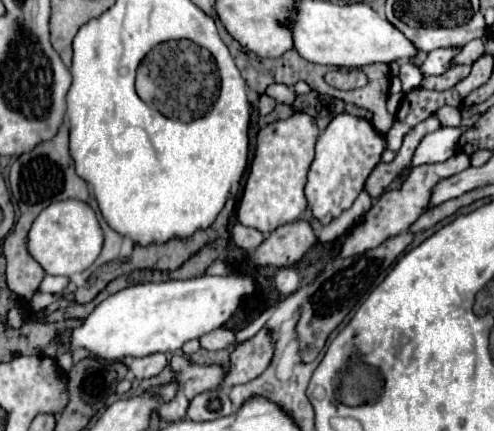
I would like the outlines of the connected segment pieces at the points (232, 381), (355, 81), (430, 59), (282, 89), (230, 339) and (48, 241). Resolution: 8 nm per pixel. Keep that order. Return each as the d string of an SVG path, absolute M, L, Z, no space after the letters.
M263 327L253 339L243 341L231 353L231 367L223 385L239 385L259 377L271 363L275 351L275 339L267 327Z
M349 69L349 71L329 71L325 75L325 81L335 89L357 89L367 83L367 77L361 69Z
M435 49L427 55L425 63L421 65L421 73L423 75L443 75L449 67L451 67L451 59L453 53L459 53L459 49Z
M277 83L267 89L267 95L273 97L277 103L283 103L283 105L291 105L295 101L295 97L297 97L297 93L291 87L277 85Z
M219 327L207 335L203 335L201 339L201 347L203 349L209 349L209 351L217 351L217 349L227 349L227 347L233 347L237 345L237 339L235 339L235 333L231 329L225 329L225 327Z
M75 199L57 201L45 207L31 225L27 237L27 249L31 257L45 269L47 275L69 277L73 273L81 273L89 269L99 257L101 247L103 247L103 231L99 227L95 211L87 203Z

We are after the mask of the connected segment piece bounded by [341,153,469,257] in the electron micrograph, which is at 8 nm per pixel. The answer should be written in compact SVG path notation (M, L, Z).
M457 153L451 159L447 159L445 163L433 163L433 165L415 167L401 187L395 187L395 189L389 189L387 193L383 193L375 201L375 205L365 213L365 217L347 233L347 237L343 241L343 247L341 247L341 257L353 257L353 255L359 255L363 251L375 249L377 245L381 245L389 237L395 237L397 233L407 231L419 219L419 215L429 207L429 201L431 201L435 185L441 179L457 175L457 173L461 173L467 167L469 167L469 157L465 153Z

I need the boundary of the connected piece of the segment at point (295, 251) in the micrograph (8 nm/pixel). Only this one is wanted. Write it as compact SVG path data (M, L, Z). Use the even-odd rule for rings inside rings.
M297 219L275 229L257 251L249 255L249 261L255 265L275 265L289 267L297 263L317 241L313 227L309 221Z

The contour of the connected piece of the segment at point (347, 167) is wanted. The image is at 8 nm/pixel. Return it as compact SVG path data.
M349 113L337 115L327 125L327 129L321 131L315 147L315 159L307 173L305 197L309 201L313 215L323 225L329 225L333 219L337 219L345 209L353 205L357 195L363 191L369 173L379 163L383 149L385 139L369 125L369 121L357 119Z

